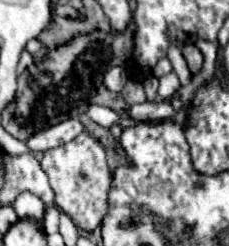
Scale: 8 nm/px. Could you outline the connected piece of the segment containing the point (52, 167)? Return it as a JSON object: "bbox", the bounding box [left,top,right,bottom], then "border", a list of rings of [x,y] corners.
{"bbox":[41,132,111,228],"border":[[[83,132],[63,146],[49,148],[43,152],[41,168],[49,176],[49,184],[55,192],[55,204],[75,220],[77,228],[99,228],[101,218],[107,212],[107,192],[111,186],[111,170],[107,166],[105,150],[99,140]]]}

